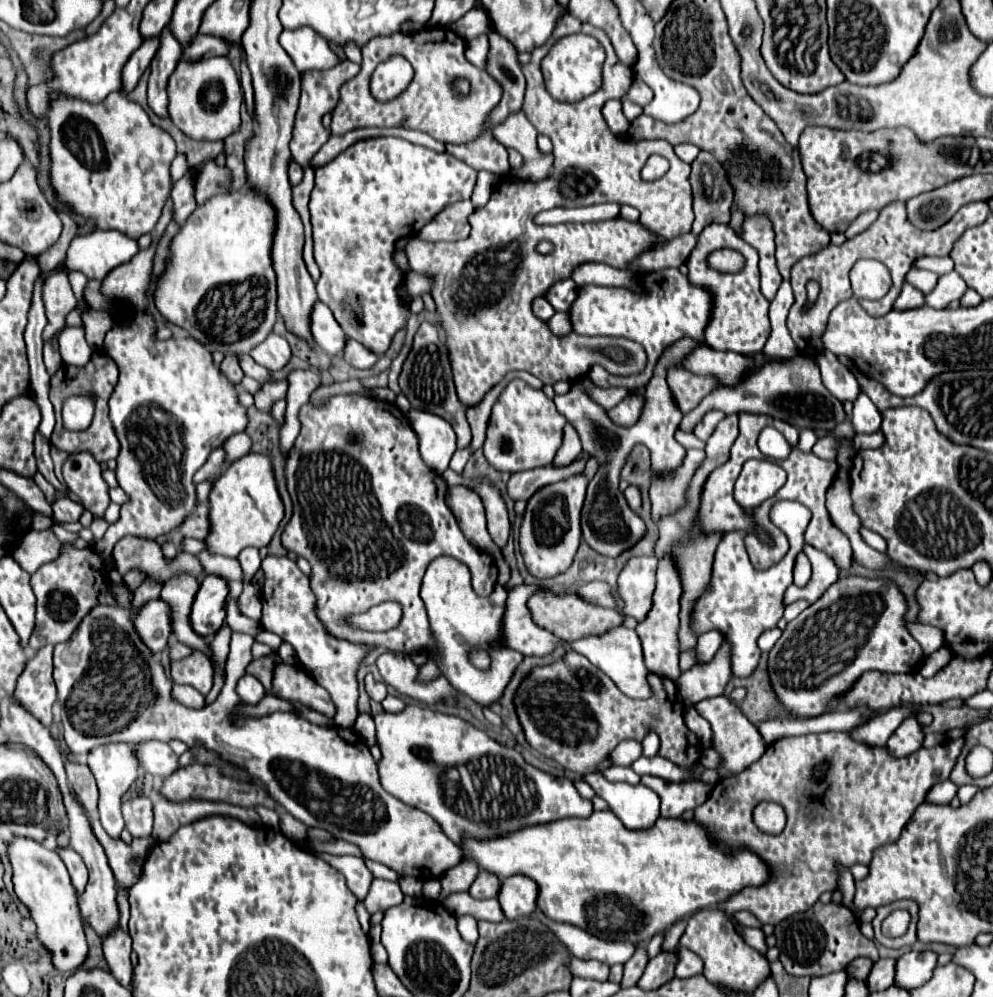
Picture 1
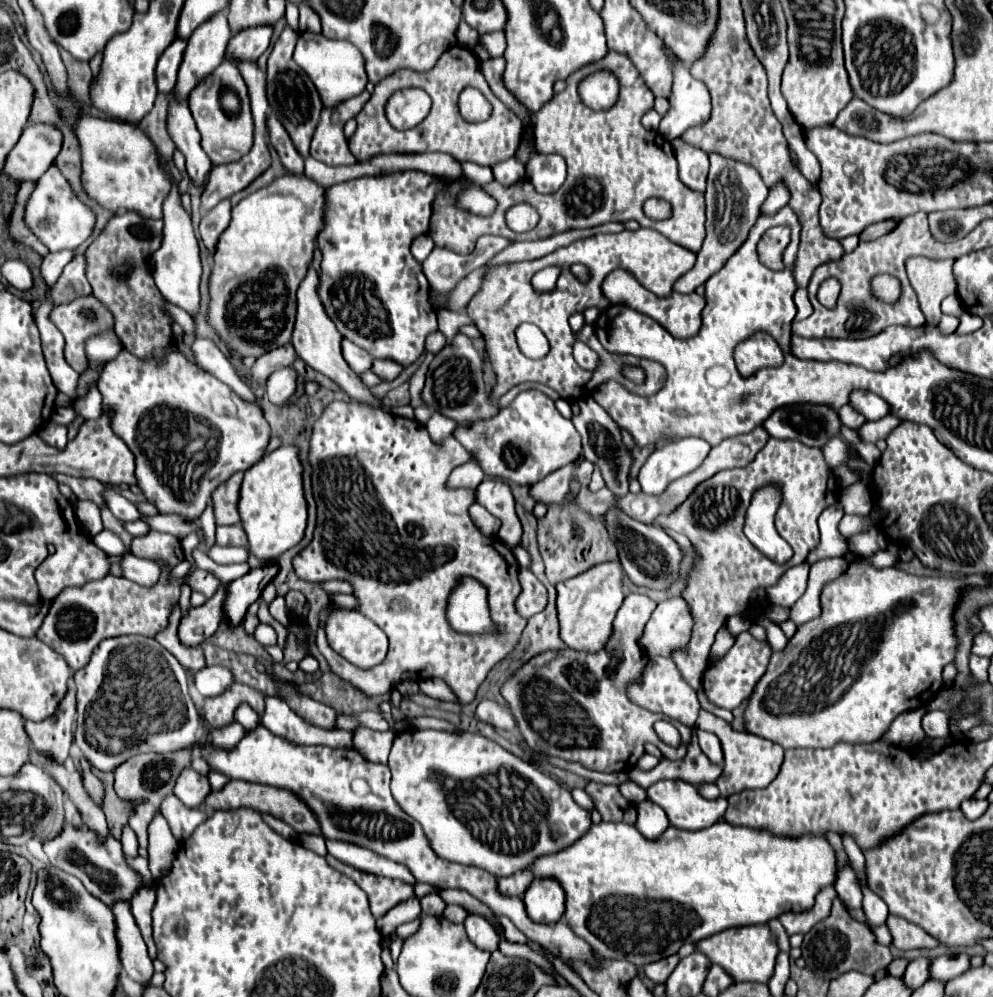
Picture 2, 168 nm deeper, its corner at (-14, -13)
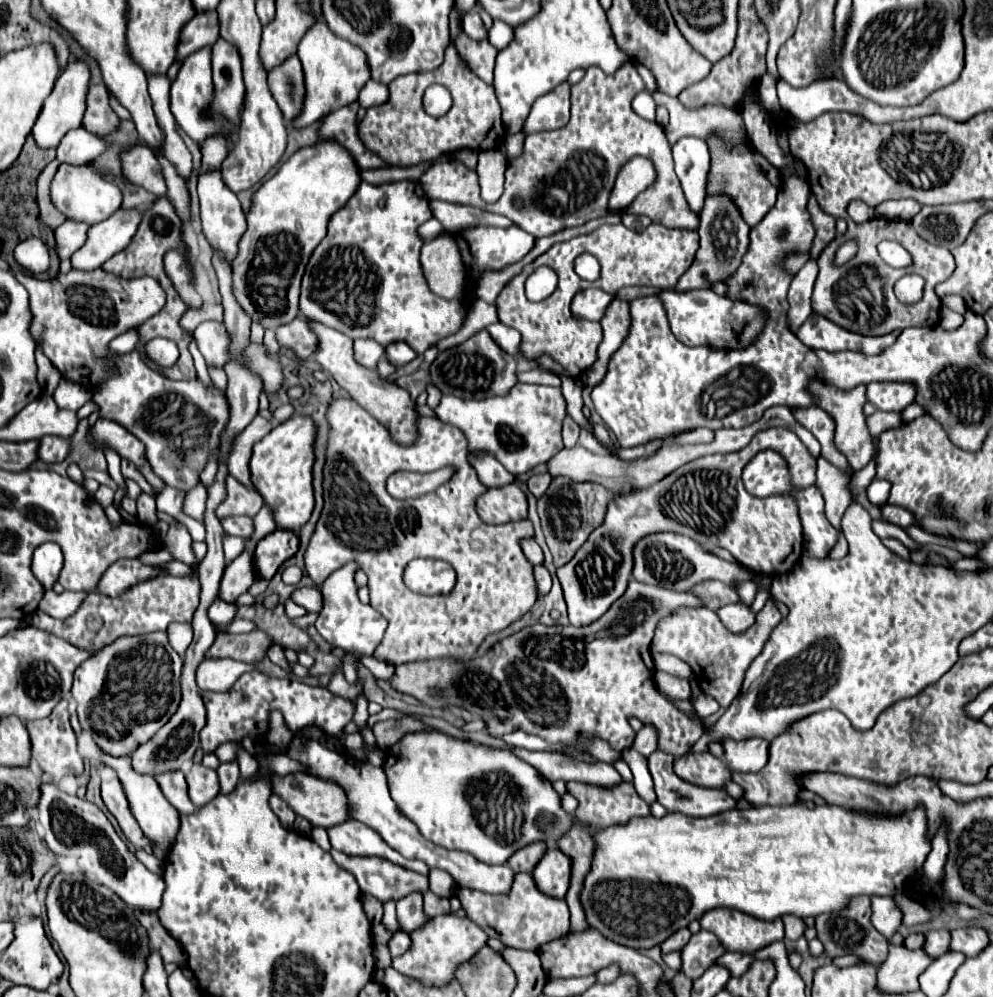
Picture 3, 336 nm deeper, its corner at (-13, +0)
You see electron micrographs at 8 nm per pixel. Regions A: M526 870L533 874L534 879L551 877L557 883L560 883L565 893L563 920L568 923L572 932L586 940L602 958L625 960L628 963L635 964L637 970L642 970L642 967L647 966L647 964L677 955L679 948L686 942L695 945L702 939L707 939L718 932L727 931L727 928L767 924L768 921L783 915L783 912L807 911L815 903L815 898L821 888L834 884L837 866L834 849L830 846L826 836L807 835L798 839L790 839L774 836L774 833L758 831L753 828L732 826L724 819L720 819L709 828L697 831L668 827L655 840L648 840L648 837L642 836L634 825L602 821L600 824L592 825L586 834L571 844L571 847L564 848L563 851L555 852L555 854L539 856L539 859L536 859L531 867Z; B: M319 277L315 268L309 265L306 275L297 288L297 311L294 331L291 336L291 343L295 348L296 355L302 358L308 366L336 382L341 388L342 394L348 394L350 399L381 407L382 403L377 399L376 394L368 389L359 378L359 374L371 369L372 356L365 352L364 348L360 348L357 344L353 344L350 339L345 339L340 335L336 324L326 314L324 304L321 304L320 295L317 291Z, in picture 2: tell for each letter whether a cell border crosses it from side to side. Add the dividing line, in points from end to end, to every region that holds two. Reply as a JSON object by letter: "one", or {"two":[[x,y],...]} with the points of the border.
{"A":"one","B":{"two":[[343,337],[340,343],[341,355],[347,365],[358,374]]}}

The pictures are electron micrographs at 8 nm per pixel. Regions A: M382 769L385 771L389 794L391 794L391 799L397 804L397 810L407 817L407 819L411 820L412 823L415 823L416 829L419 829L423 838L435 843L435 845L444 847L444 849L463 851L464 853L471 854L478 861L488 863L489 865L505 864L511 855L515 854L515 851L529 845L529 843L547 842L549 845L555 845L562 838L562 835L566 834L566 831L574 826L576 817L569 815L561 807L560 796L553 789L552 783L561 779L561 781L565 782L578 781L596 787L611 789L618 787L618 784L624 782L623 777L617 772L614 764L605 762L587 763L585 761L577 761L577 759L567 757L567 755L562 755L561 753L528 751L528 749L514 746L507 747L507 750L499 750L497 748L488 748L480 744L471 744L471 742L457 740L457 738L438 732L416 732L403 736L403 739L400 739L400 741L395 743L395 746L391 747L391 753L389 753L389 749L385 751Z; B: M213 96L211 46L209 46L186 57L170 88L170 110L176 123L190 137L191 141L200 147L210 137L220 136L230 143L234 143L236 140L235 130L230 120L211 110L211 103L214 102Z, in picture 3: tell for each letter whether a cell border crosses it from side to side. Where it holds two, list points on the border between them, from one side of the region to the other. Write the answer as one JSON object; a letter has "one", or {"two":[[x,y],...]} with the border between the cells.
{"A":{"two":[[505,750],[529,763],[551,783]]},"B":"one"}

